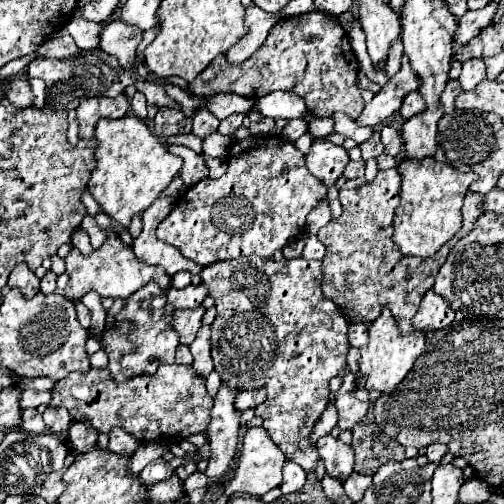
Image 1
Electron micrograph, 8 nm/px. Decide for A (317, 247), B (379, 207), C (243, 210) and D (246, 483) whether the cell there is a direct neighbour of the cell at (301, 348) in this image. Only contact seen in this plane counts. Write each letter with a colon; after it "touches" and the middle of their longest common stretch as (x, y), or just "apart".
A: touches (311, 258)
B: touches (321, 288)
C: touches (237, 258)
D: touches (275, 442)

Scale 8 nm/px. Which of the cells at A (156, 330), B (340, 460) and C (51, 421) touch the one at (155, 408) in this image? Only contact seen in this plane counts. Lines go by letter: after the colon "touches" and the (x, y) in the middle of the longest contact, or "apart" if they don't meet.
A: touches (136, 375)
B: apart
C: touches (64, 408)

